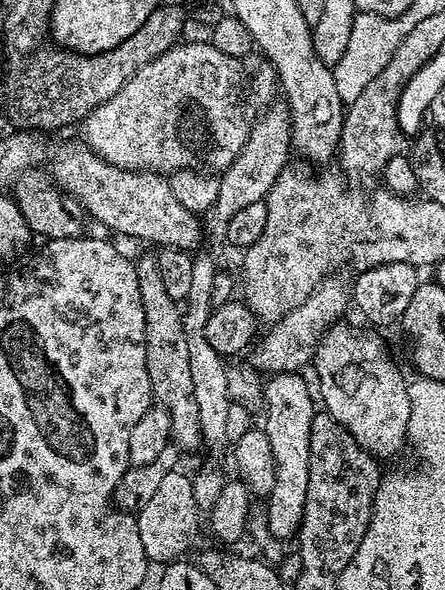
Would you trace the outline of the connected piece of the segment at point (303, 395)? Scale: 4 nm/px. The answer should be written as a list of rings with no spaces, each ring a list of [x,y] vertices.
[[[299,372],[277,373],[269,376],[263,386],[263,402],[268,410],[264,413],[262,428],[270,439],[270,447],[274,447],[276,464],[274,491],[270,491],[266,499],[266,518],[270,532],[279,539],[297,536],[306,503],[306,483],[310,479],[310,423],[314,423],[318,405],[313,390],[312,393],[308,390],[300,376]]]

